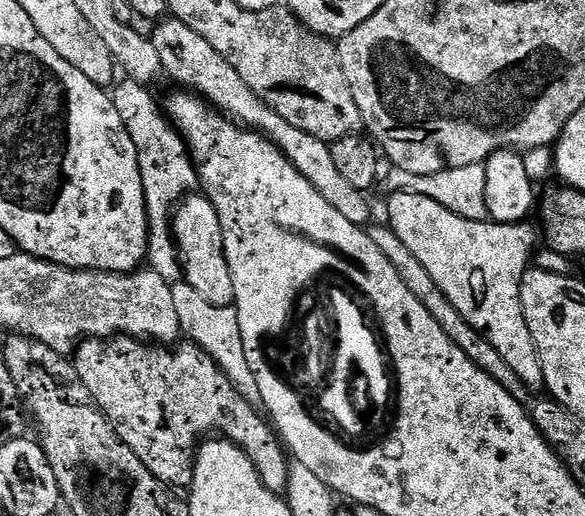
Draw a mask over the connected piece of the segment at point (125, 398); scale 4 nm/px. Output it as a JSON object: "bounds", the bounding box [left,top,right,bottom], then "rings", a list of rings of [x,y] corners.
{"bounds":[73,335,292,494],"rings":[[[122,335],[89,337],[79,342],[73,354],[73,364],[81,383],[94,399],[95,408],[106,415],[107,422],[127,444],[129,451],[133,451],[133,455],[137,455],[137,459],[141,459],[141,463],[153,471],[161,484],[175,491],[186,490],[195,474],[195,455],[201,442],[208,435],[222,435],[249,455],[266,489],[278,494],[286,490],[292,462],[279,434],[270,420],[252,402],[244,399],[241,391],[235,389],[222,367],[196,344],[175,343],[164,347],[159,343]]]}

